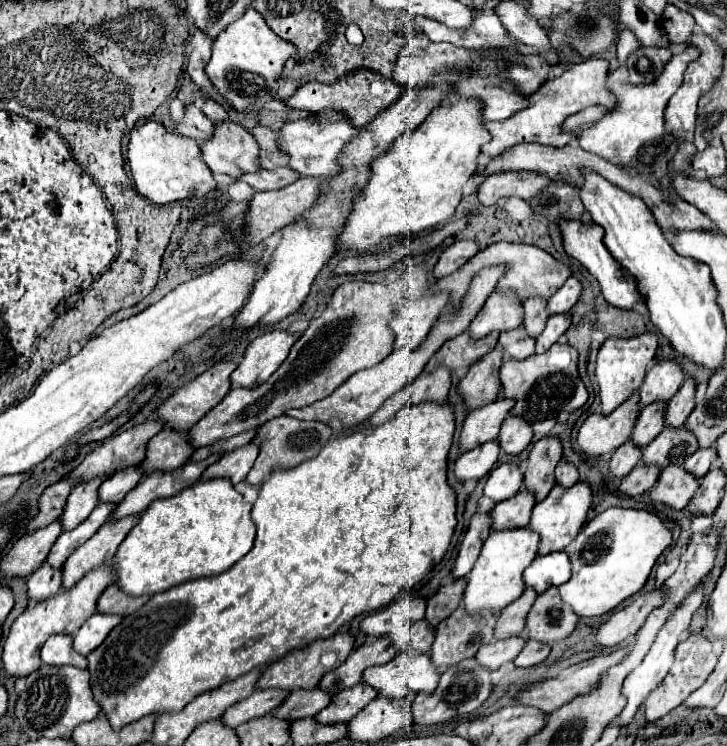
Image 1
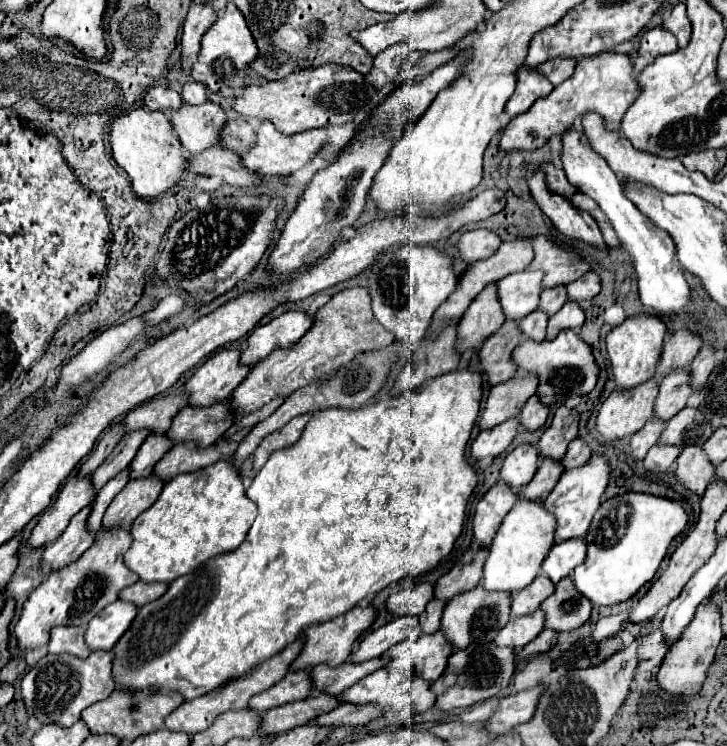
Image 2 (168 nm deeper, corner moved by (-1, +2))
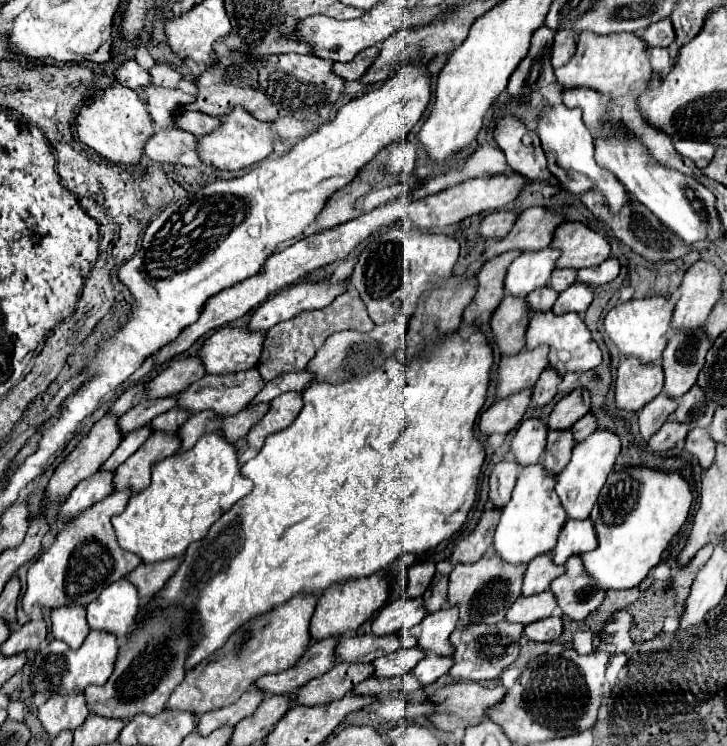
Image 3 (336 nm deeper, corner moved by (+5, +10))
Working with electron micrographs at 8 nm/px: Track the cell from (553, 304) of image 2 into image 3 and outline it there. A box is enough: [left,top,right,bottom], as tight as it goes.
[548,268,576,292]

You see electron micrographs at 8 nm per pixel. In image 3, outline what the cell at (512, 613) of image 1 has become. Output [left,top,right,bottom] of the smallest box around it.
[522,554,564,596]

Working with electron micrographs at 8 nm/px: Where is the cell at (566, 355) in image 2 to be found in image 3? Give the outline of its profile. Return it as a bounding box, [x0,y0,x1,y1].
[526,312,602,376]

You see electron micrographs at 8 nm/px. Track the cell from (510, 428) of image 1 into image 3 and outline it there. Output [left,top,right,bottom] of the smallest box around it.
[532,368,560,408]

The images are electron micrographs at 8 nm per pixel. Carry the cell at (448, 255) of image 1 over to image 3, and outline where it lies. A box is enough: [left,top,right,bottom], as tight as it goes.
[478,210,516,238]

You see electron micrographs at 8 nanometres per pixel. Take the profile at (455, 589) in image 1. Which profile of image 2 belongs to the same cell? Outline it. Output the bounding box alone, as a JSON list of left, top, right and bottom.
[436,548,488,600]

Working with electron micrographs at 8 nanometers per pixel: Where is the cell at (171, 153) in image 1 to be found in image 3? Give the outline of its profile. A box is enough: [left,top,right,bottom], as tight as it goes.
[76,88,154,170]

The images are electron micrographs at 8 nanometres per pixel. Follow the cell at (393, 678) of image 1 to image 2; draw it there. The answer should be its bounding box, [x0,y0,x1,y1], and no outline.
[384,630,452,682]

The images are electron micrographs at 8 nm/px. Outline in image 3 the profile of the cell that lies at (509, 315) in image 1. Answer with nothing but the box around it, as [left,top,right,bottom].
[504,248,558,298]

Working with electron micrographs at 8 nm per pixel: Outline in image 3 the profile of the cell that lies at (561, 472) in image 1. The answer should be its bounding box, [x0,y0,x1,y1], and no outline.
[570,412,596,444]

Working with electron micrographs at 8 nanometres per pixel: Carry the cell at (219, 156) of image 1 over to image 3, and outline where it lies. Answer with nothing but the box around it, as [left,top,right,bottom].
[144,84,196,130]

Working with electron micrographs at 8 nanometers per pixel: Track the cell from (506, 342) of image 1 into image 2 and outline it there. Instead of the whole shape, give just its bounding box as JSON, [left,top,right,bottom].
[520,308,548,342]

